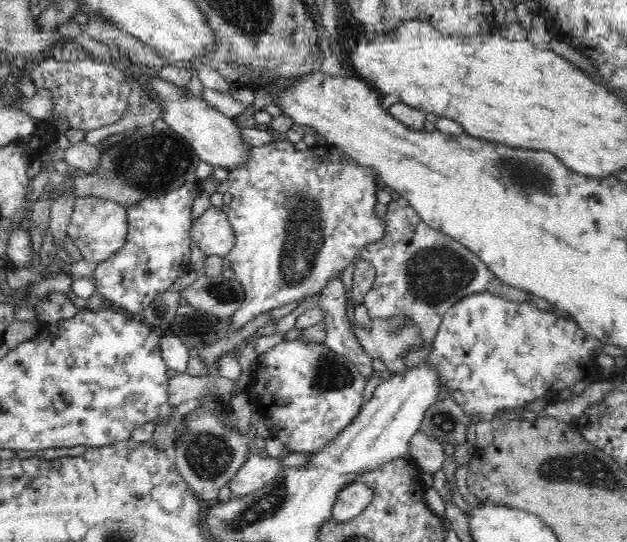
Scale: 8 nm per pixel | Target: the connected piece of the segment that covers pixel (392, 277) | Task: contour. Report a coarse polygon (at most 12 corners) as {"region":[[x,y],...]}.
{"region":[[405,197],[363,259],[377,273],[369,317],[406,313],[428,345],[448,310],[499,280],[469,248],[431,228]]}

